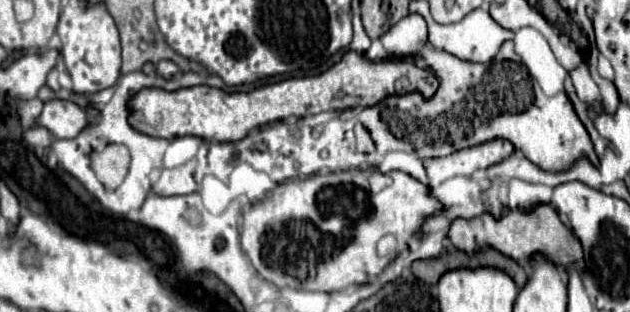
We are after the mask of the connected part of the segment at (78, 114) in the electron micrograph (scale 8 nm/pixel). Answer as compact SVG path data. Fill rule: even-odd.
M49 100L43 106L37 126L43 126L51 132L53 138L75 138L87 126L87 114L81 106L67 100Z

